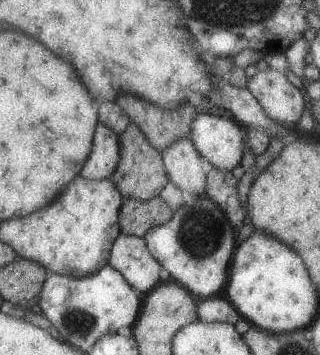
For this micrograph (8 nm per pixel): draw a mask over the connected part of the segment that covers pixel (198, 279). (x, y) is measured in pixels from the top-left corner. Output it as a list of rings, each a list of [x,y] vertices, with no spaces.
[[[197,195],[192,206],[184,203],[174,209],[172,220],[153,227],[144,240],[154,259],[170,273],[170,279],[186,287],[197,301],[216,296],[226,286],[236,249],[234,230],[222,208],[207,195]]]

